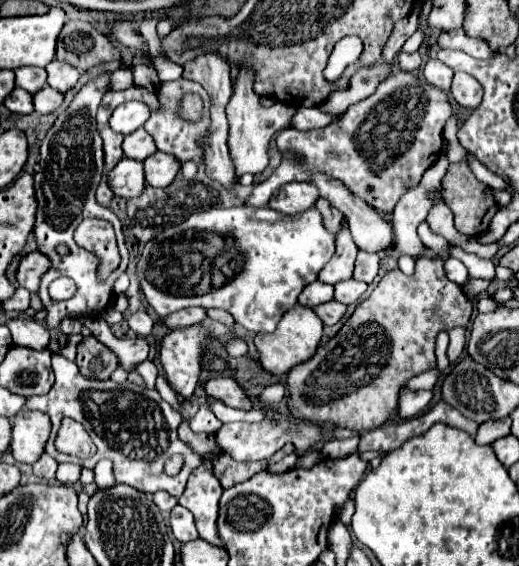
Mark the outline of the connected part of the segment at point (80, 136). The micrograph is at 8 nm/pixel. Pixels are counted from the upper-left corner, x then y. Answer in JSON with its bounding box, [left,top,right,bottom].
[34,74,128,328]

